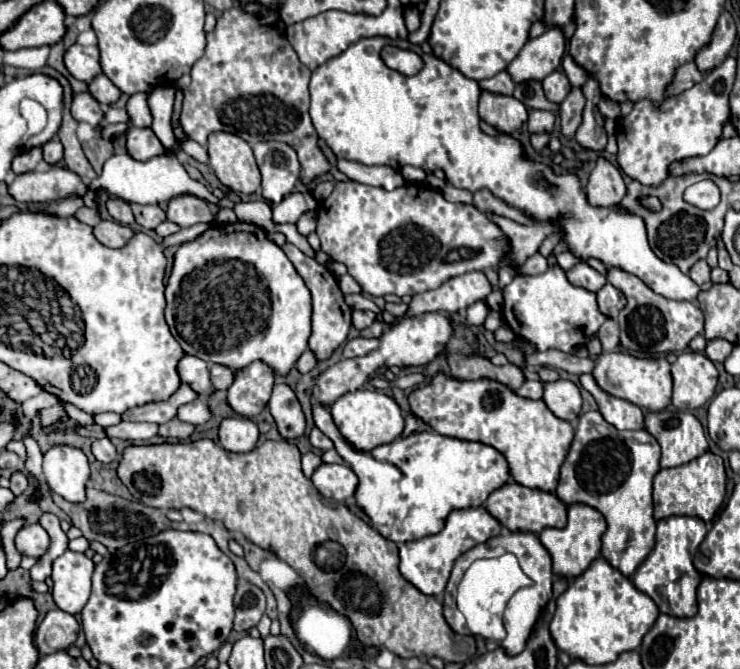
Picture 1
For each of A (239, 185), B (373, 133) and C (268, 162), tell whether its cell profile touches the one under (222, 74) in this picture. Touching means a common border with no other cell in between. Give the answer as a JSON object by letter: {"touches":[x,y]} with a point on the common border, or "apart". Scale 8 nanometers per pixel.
{"A":{"touches":[227,132]},"B":{"touches":[308,106]},"C":{"touches":[289,146]}}

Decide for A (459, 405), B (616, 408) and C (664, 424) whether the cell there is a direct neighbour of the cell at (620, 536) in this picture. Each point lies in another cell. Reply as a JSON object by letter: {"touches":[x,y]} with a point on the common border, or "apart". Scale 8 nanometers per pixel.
{"A":{"touches":[565,458]},"B":{"touches":[615,426]},"C":{"touches":[659,445]}}

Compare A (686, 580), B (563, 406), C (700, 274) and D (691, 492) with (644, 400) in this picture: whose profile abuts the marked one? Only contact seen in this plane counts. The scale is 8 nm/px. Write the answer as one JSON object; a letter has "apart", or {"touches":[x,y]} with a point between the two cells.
{"A":"apart","B":"apart","C":"apart","D":"apart"}

